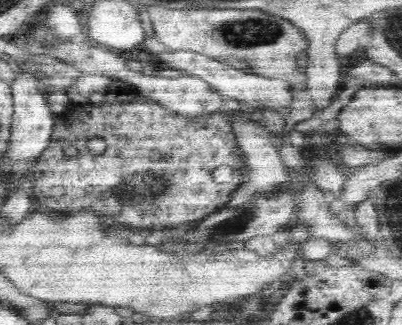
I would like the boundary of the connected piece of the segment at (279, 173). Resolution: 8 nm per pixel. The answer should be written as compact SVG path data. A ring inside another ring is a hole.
M237 120L234 123L234 132L239 150L243 153L246 170L244 172L244 181L230 195L227 203L223 207L233 208L246 204L256 197L272 198L275 194L281 192L283 185L288 183L289 172L284 167L282 157L273 146L271 134L265 131L261 123L243 122Z

